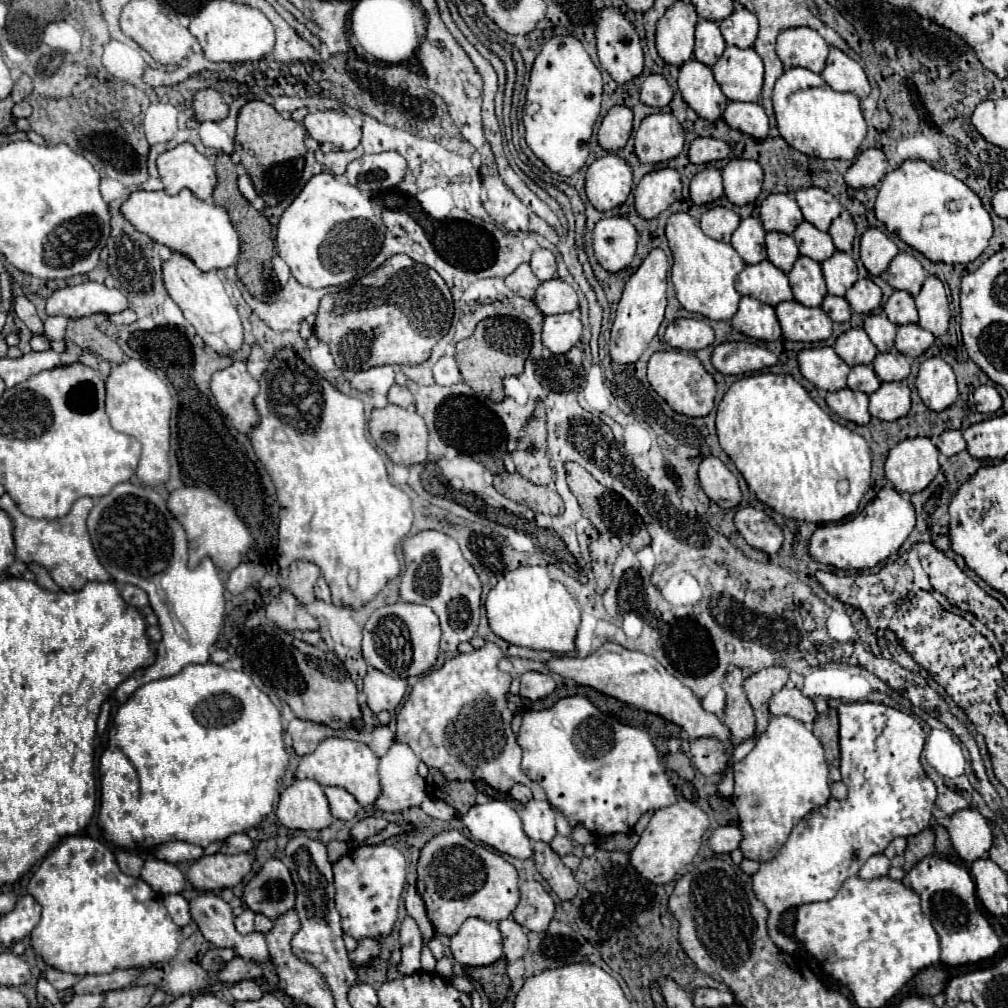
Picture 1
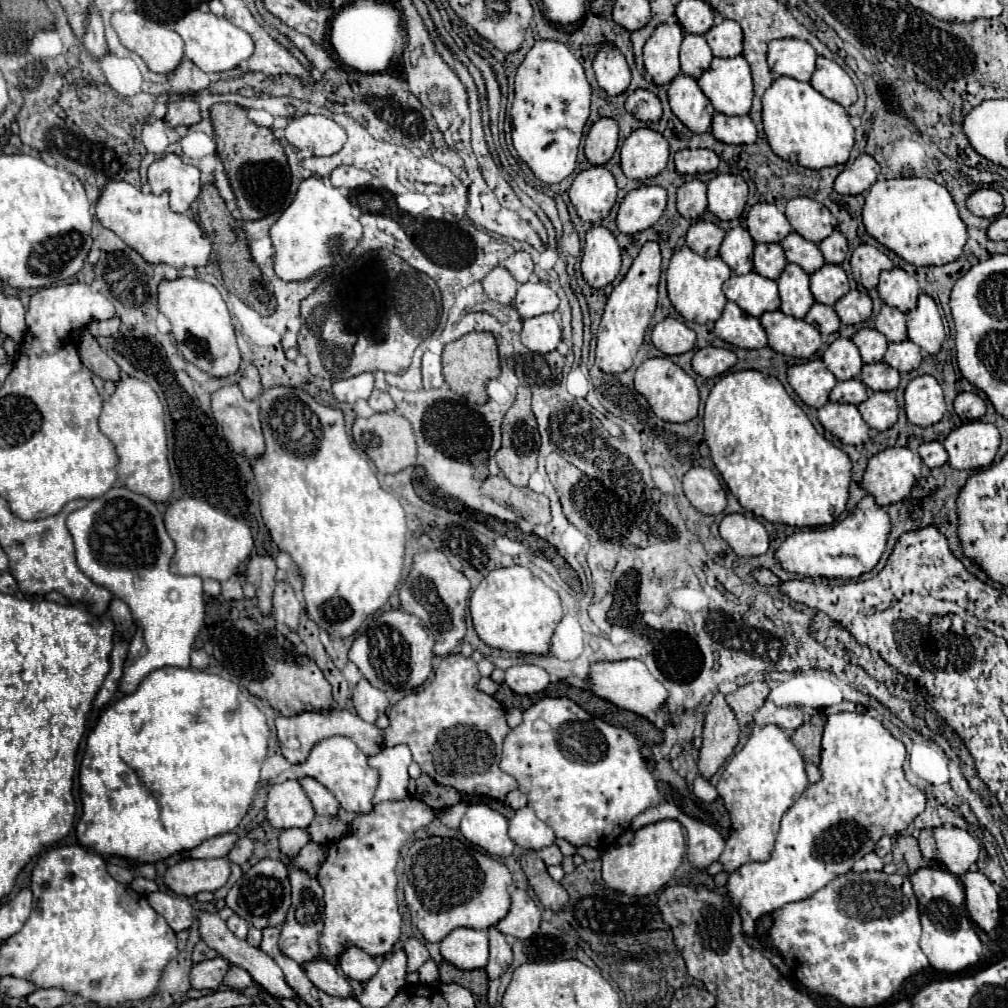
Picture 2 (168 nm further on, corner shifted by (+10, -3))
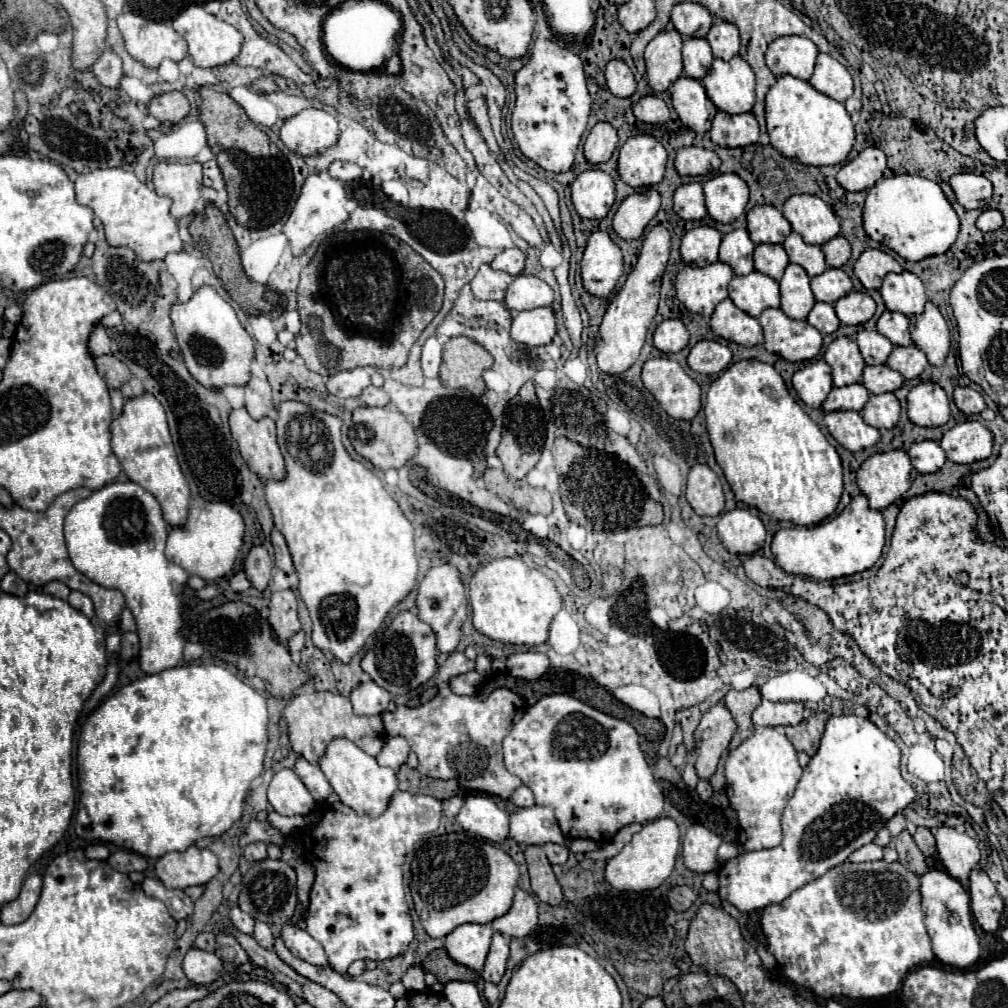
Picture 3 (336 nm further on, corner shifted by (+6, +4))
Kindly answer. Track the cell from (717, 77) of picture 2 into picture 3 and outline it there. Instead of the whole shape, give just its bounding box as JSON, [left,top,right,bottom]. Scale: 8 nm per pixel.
[701,58,755,114]

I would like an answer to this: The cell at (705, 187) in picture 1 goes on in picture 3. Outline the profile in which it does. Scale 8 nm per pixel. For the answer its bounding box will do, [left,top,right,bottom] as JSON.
[673,182,707,220]

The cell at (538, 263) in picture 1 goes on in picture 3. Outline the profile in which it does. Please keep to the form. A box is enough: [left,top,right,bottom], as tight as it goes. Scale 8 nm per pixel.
[491,248,525,276]

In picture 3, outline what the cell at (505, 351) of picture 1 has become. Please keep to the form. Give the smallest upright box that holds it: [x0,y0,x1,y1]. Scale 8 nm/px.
[441,336,493,396]

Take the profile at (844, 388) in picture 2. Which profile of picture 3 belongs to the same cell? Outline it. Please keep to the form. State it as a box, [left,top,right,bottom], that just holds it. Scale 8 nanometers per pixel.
[823,384,869,410]

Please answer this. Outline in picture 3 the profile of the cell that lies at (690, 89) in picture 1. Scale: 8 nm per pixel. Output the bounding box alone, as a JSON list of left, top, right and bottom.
[671,76,717,134]

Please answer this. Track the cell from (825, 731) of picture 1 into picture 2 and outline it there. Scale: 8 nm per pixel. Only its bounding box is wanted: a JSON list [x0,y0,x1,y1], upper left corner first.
[791,715,827,765]

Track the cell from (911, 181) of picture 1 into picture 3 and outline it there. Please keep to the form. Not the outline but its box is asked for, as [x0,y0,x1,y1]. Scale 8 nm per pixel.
[863,174,961,262]

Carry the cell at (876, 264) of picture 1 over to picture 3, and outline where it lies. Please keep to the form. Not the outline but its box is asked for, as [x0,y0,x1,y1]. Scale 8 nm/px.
[855,248,901,290]

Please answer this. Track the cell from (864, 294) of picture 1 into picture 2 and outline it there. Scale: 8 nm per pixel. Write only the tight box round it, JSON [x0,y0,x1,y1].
[833,289,871,325]

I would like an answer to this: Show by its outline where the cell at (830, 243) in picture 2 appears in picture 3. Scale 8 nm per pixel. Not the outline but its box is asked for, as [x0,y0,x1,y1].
[821,234,851,268]

